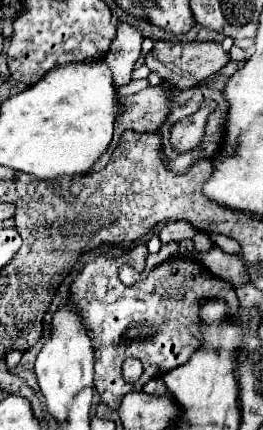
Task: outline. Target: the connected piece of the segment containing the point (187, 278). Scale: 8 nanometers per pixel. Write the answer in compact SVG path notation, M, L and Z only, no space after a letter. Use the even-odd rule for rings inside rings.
M91 252L91 260L83 266L83 270L77 274L75 282L71 284L71 292L69 292L69 304L71 308L75 308L75 312L79 312L79 316L83 316L83 326L87 328L87 334L91 336L91 344L95 350L95 390L101 398L103 404L107 404L111 410L117 410L121 404L119 398L119 374L121 374L121 364L125 358L133 356L143 364L143 374L139 378L137 384L133 384L133 388L141 388L147 380L161 376L181 364L185 364L189 360L189 356L195 352L195 348L199 346L199 328L201 328L201 320L197 316L199 312L199 300L201 298L209 298L209 296L219 296L227 300L229 312L237 314L239 310L239 302L235 296L235 290L229 282L209 274L203 266L199 266L195 260L189 258L171 258L159 266L155 266L149 272L149 278L145 278L143 282L127 288L121 284L121 280L117 278L117 268L121 266L121 256L117 258L107 258L105 254L97 254Z

